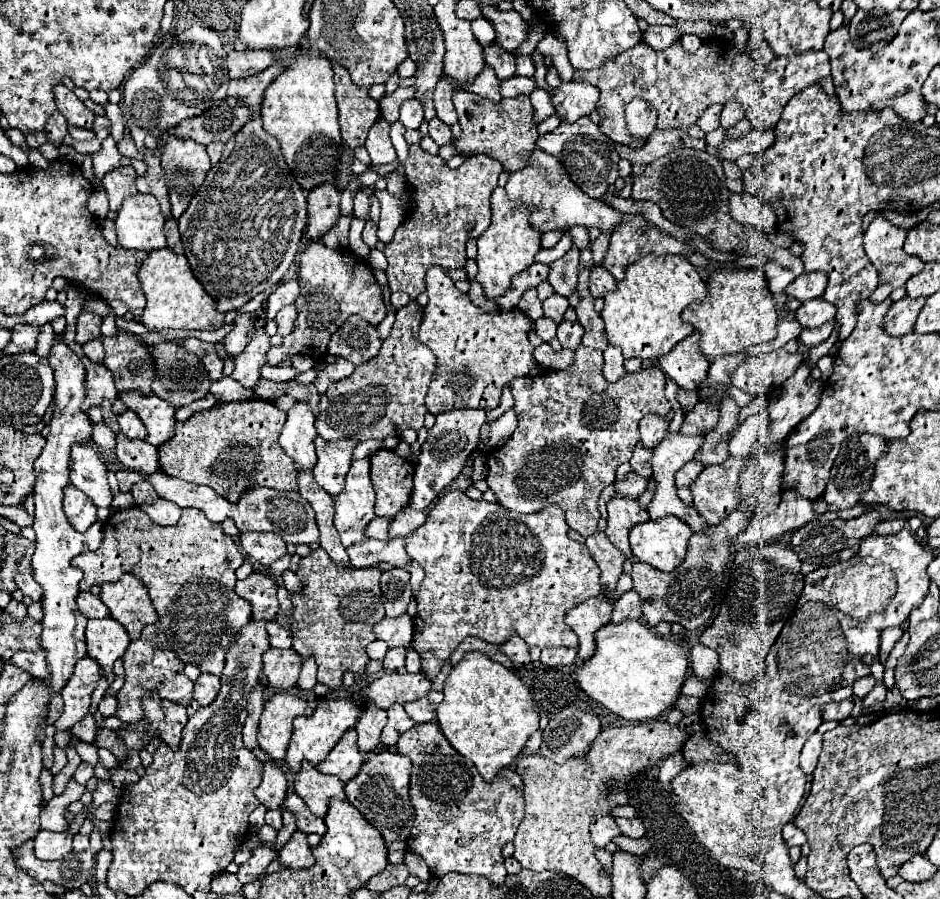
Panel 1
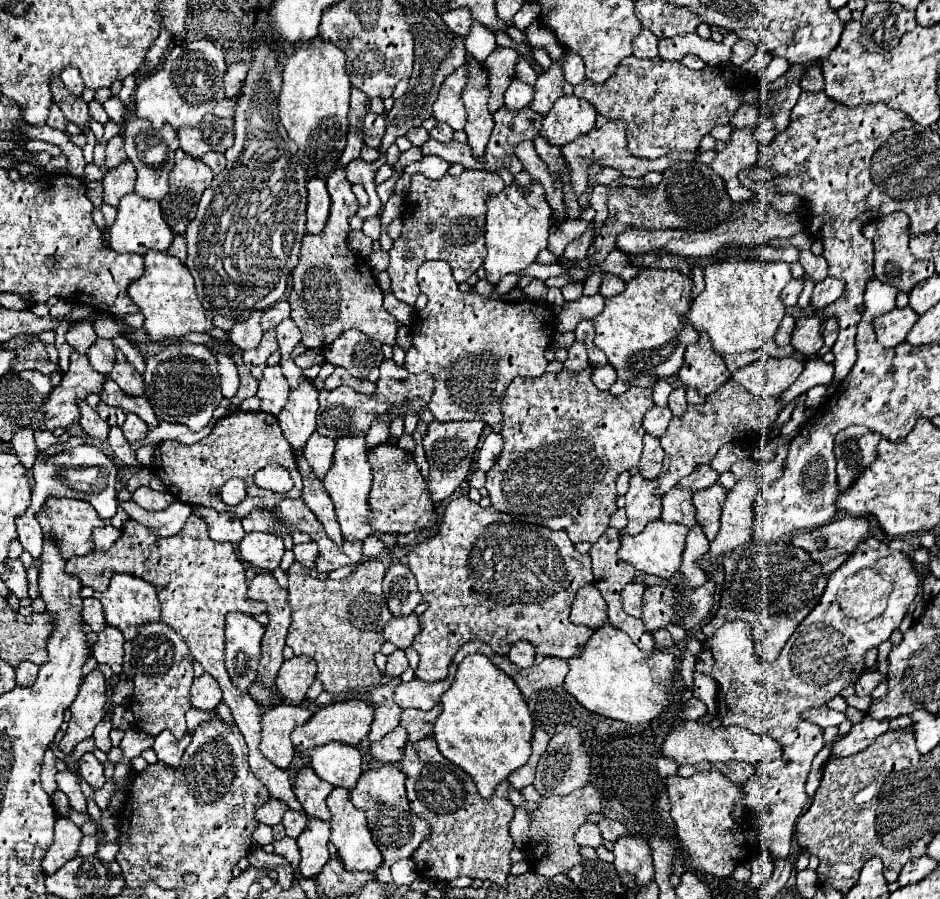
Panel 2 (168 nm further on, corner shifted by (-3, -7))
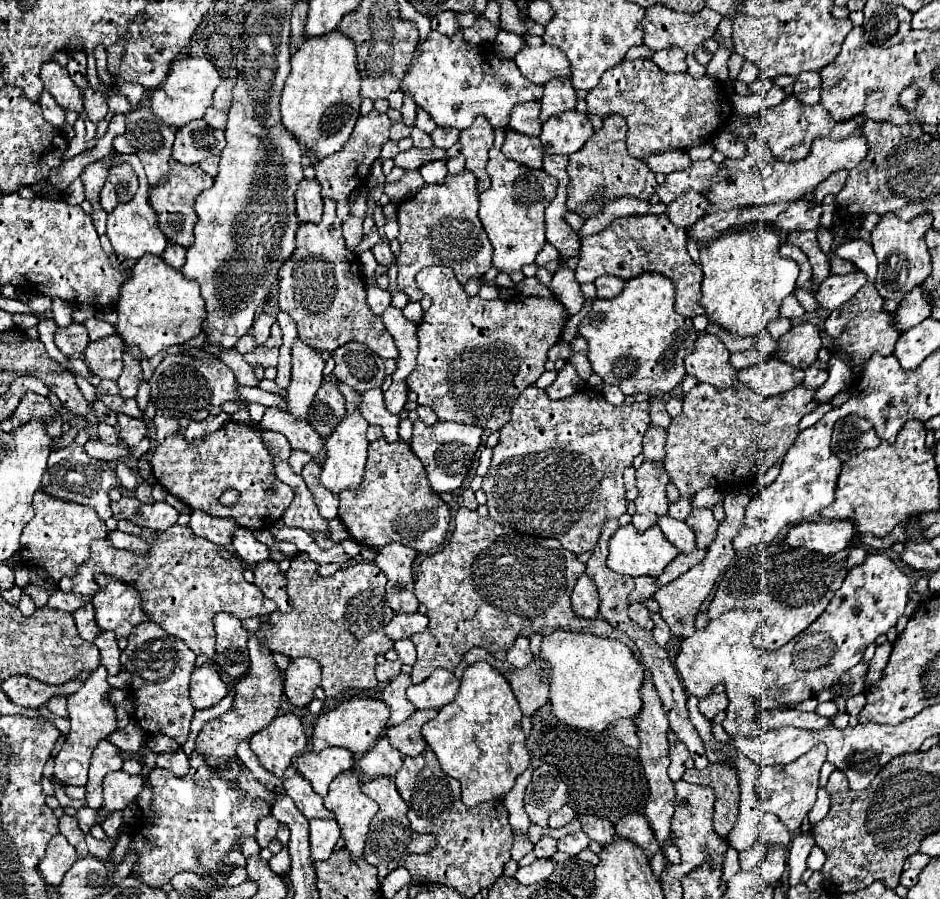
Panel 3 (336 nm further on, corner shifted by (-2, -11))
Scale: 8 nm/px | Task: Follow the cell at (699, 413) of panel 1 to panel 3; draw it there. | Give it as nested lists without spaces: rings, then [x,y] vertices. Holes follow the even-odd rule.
[[[735,382],[727,390],[717,390],[711,384],[697,384],[691,388],[683,398],[683,412],[673,418],[667,432],[667,456],[665,456],[665,470],[671,474],[671,482],[679,488],[683,498],[697,494],[703,488],[731,488],[731,486],[753,486],[757,478],[771,466],[781,464],[785,452],[799,436],[799,420],[813,412],[821,402],[815,402],[815,392],[805,388],[803,384],[795,386],[789,392],[779,396],[759,396],[743,382]]]

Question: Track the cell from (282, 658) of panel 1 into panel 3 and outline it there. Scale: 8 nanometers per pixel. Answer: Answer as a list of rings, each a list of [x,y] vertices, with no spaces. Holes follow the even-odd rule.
[[[295,658],[285,670],[285,696],[293,706],[307,706],[321,682],[321,666],[313,658]]]

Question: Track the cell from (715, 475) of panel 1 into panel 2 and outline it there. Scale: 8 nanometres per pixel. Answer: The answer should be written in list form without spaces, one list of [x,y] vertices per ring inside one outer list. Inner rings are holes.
[[[716,482],[714,486],[706,490],[694,492],[694,508],[696,508],[696,520],[704,528],[704,534],[708,540],[712,540],[720,528],[720,512],[726,498],[726,488]]]

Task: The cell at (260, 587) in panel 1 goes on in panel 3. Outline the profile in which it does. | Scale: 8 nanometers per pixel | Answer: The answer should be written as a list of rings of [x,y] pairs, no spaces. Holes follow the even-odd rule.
[[[265,560],[261,564],[257,564],[253,568],[255,580],[253,584],[267,596],[271,598],[281,612],[287,612],[291,608],[291,600],[287,596],[287,588],[285,588],[285,574],[279,572],[279,564],[273,560]]]

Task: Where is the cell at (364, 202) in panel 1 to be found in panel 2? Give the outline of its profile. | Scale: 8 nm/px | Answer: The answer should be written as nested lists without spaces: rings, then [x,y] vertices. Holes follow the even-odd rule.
[[[372,216],[372,218],[364,220],[362,232],[364,232],[366,236],[370,236],[372,240],[378,240],[378,236],[380,236],[380,218],[378,218],[378,216]]]

